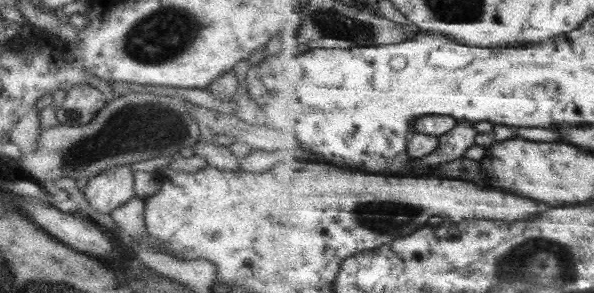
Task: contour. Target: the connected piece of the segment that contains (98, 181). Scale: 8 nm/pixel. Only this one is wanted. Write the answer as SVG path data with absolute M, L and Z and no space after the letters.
M125 164L107 168L89 178L82 191L89 208L110 215L136 196L134 172L128 166Z

